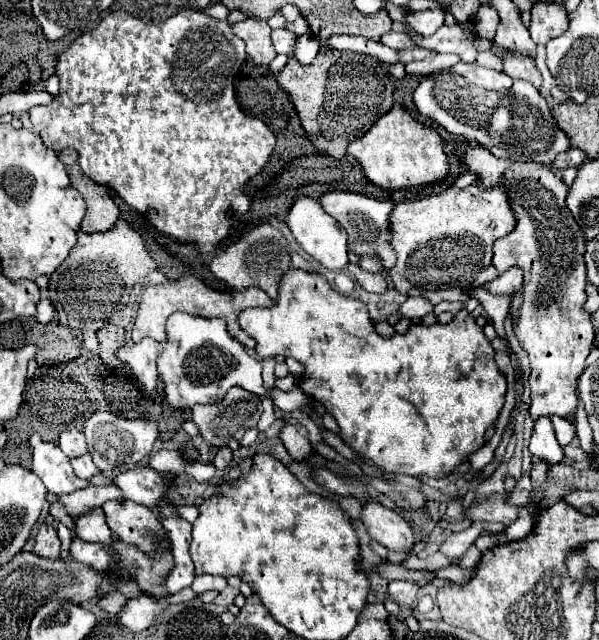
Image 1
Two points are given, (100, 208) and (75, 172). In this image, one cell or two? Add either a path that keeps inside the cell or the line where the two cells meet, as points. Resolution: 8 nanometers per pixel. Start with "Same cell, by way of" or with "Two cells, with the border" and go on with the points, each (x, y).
Same cell, by way of (86, 192)

